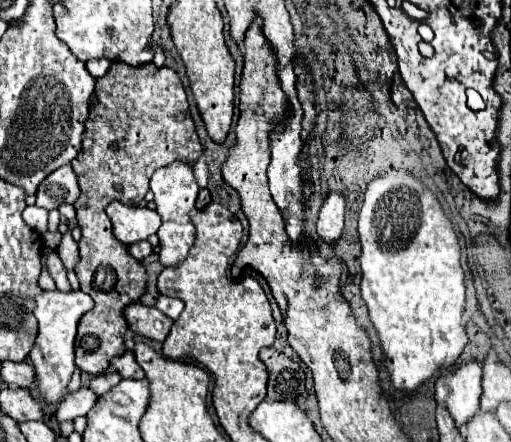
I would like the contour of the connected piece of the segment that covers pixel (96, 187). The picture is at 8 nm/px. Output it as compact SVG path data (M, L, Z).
M112 62L110 72L106 72L102 80L96 80L94 94L96 102L86 120L82 150L72 162L72 168L80 184L80 198L74 202L74 208L82 228L76 276L80 280L80 290L94 298L94 308L78 322L76 366L82 372L98 376L108 370L108 362L114 356L120 356L126 350L122 338L128 328L122 308L136 302L144 294L146 284L144 266L126 252L126 244L116 240L104 208L112 200L122 200L130 206L140 204L150 190L148 182L154 170L168 166L174 160L186 160L194 166L202 154L202 146L188 112L182 82L176 72L166 66L128 66L124 62Z

